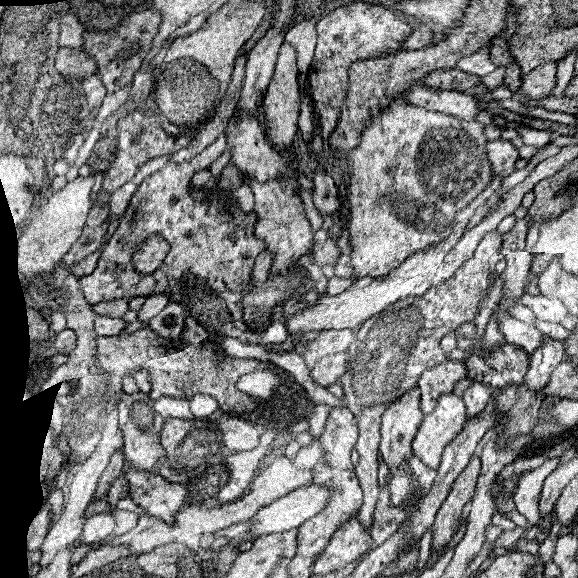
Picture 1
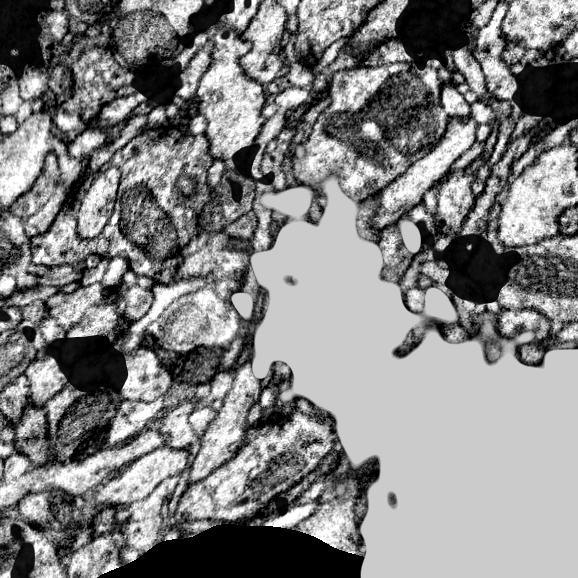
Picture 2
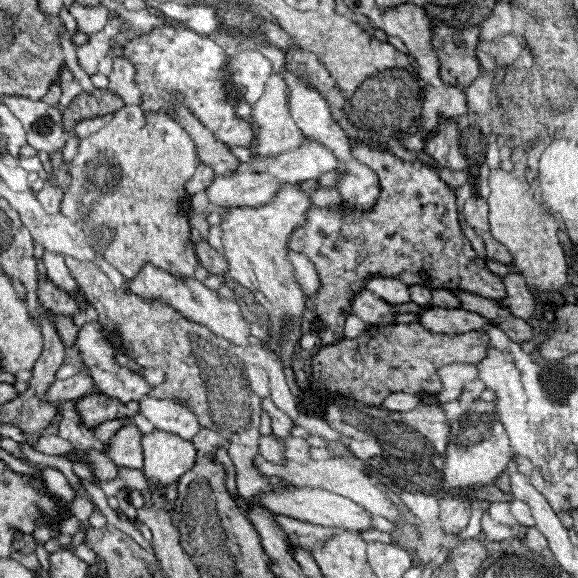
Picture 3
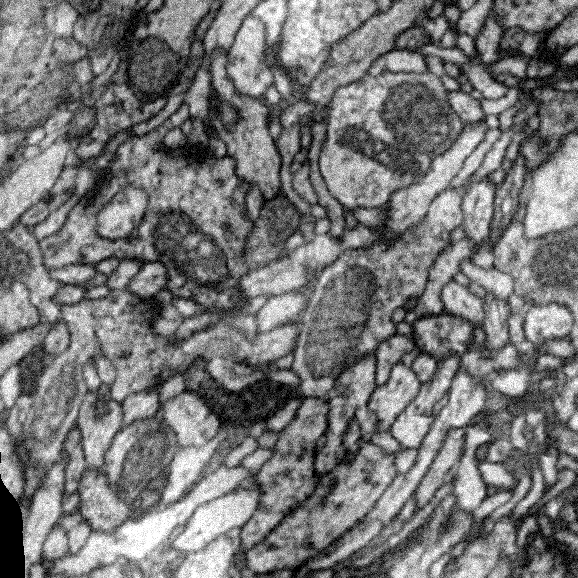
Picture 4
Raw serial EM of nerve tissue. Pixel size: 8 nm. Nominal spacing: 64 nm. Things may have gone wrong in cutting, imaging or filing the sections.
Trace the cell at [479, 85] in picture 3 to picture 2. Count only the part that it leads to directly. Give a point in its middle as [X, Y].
[57, 21]

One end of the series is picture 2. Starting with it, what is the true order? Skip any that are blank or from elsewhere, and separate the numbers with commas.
2, 4, 1, 3

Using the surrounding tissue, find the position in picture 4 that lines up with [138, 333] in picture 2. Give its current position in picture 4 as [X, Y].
[189, 372]

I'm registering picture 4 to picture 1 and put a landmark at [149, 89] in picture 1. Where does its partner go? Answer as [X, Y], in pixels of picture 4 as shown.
[124, 69]

